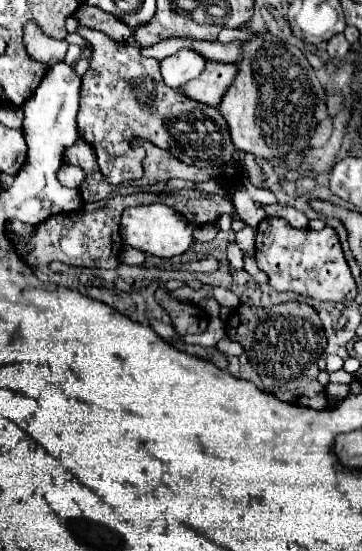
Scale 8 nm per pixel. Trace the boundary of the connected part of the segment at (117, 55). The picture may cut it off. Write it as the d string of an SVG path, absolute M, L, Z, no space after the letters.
M78 28L78 34L82 34L82 38L86 38L94 48L94 58L90 60L90 68L82 78L82 88L80 88L78 132L96 150L100 170L110 184L120 184L130 180L130 142L134 138L144 138L160 148L166 148L174 156L178 156L184 164L198 166L198 168L214 168L232 162L234 144L230 140L228 126L222 114L218 112L218 108L204 106L192 98L184 98L184 94L180 94L178 88L168 88L160 74L160 62L156 58L140 56L138 48L120 44L98 30Z

